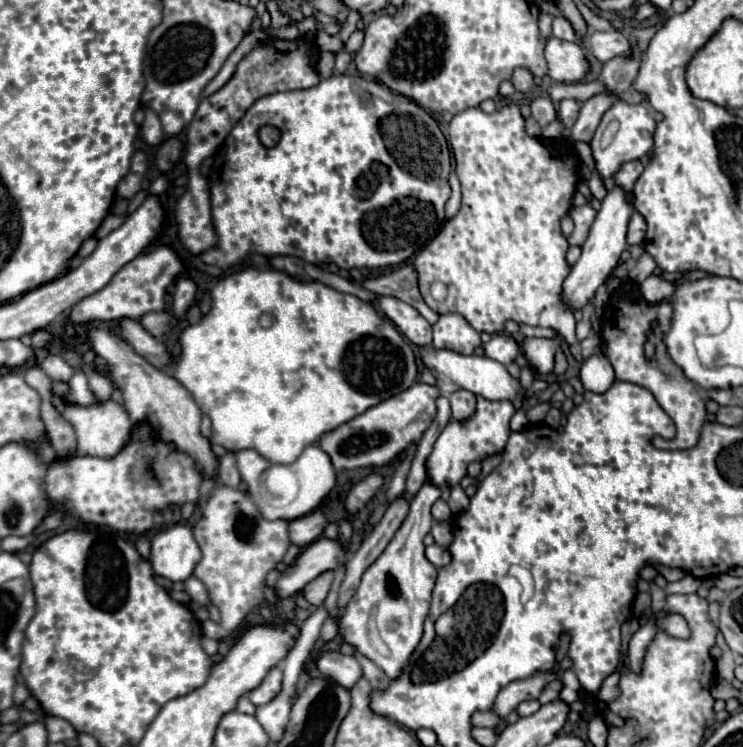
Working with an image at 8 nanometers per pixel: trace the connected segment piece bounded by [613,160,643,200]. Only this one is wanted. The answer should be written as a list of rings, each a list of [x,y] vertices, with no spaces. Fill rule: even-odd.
[[[633,160],[633,162],[621,164],[621,168],[613,174],[615,186],[625,192],[627,200],[631,200],[631,188],[633,188],[635,180],[641,176],[641,172],[643,172],[643,164],[639,160]]]

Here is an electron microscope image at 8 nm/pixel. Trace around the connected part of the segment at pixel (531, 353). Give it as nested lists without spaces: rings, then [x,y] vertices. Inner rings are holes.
[[[525,338],[525,356],[529,358],[531,366],[539,370],[539,375],[553,371],[555,350],[559,348],[561,338],[545,340],[545,338]]]

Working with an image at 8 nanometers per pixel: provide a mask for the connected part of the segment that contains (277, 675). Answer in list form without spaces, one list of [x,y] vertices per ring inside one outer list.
[[[271,668],[269,674],[263,678],[263,682],[255,690],[247,692],[247,698],[255,706],[261,706],[261,704],[271,702],[279,694],[279,688],[281,688],[281,670],[279,668]]]

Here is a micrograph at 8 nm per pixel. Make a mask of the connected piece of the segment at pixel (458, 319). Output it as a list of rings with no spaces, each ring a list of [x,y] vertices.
[[[441,314],[433,326],[433,348],[453,350],[459,354],[473,354],[481,346],[479,334],[467,324],[461,314]]]

